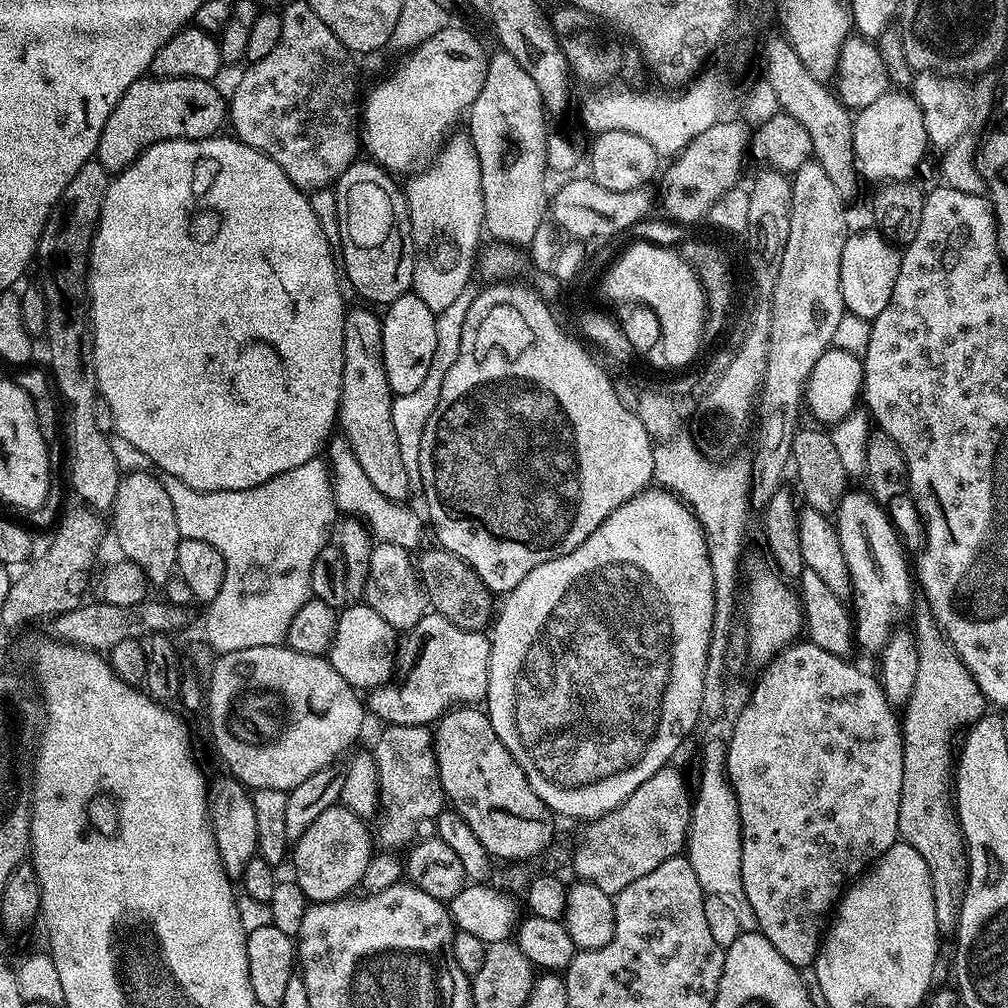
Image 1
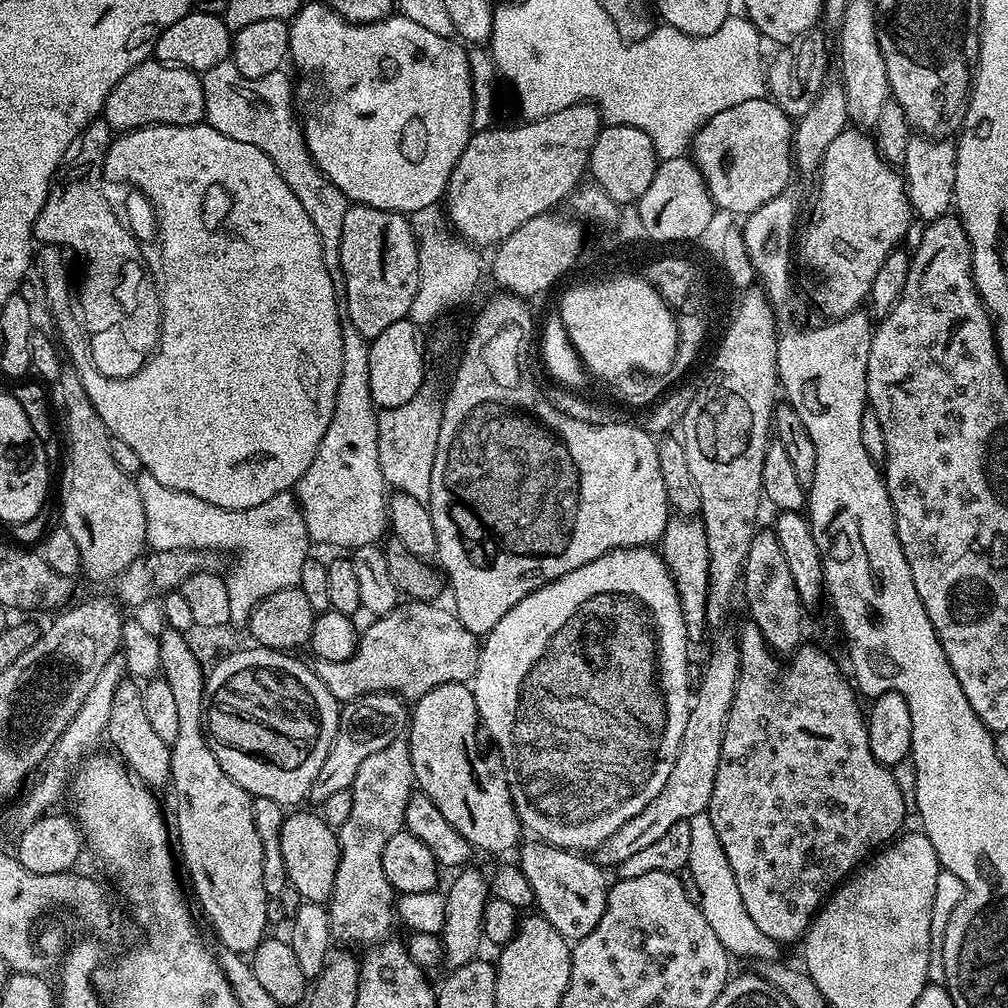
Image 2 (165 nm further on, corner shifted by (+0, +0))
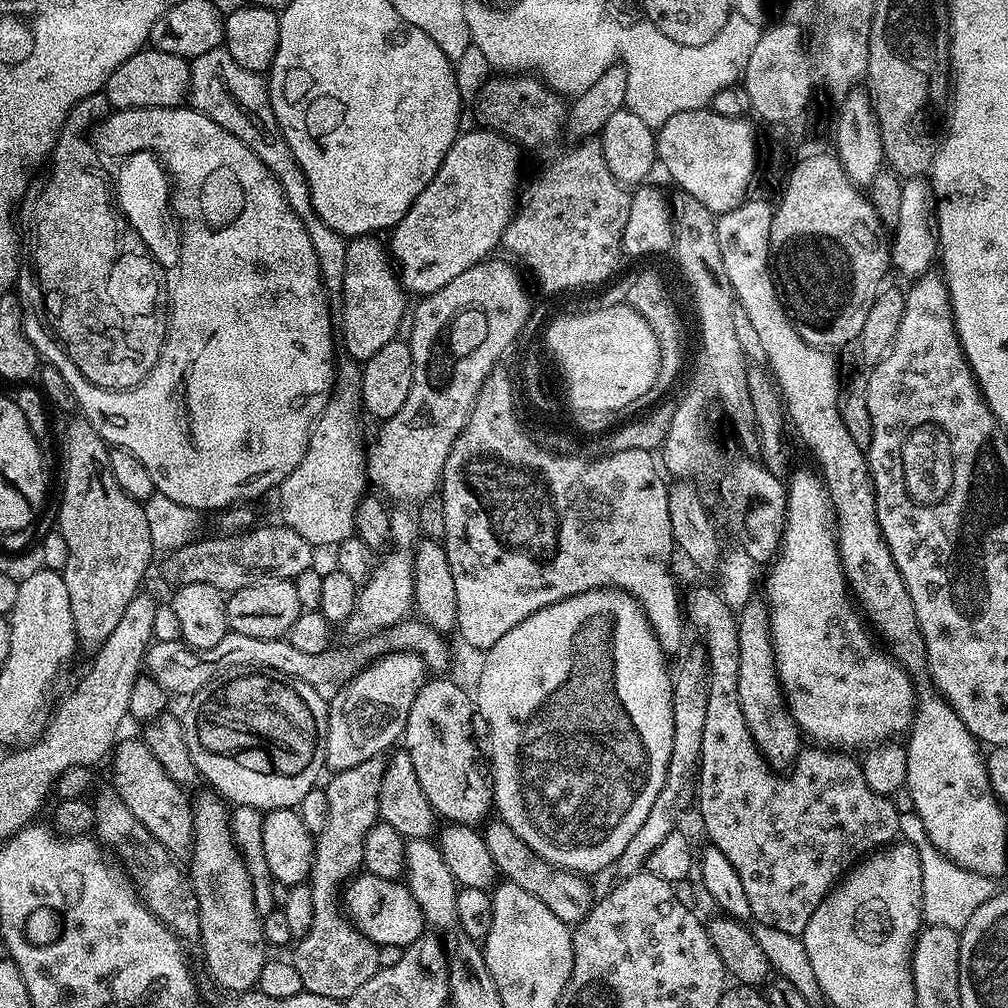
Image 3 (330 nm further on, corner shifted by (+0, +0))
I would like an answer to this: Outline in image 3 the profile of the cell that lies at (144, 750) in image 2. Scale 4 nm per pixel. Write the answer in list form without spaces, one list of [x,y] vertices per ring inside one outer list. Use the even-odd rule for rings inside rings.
[[[121,739],[114,748],[116,758],[112,762],[113,785],[111,784],[111,787],[116,795],[122,798],[122,802],[126,802],[126,806],[130,806],[130,814],[134,814],[134,818],[138,818],[138,822],[142,822],[142,826],[146,826],[146,830],[150,830],[150,834],[154,834],[154,838],[158,838],[158,842],[162,842],[162,846],[166,846],[169,854],[177,858],[187,857],[192,851],[195,832],[194,804],[191,799],[188,801],[189,793],[185,789],[179,788],[174,782],[174,778],[170,778],[170,774],[166,774],[166,770],[162,770],[158,758],[154,758],[154,754],[150,754],[143,739],[123,740]]]

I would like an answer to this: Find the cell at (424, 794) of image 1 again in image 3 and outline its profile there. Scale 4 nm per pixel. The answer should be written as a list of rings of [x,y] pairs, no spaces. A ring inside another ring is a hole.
[[[384,756],[358,762],[358,766],[350,766],[341,772],[333,771],[328,784],[323,785],[328,813],[326,827],[314,840],[316,849],[310,877],[314,918],[310,922],[310,930],[295,941],[296,949],[290,953],[294,970],[298,970],[302,978],[304,991],[322,994],[322,998],[334,998],[341,1002],[348,1000],[380,971],[377,944],[357,932],[342,915],[338,889],[342,882],[361,871],[364,838],[369,829],[378,823],[378,790],[382,784],[385,763]]]

